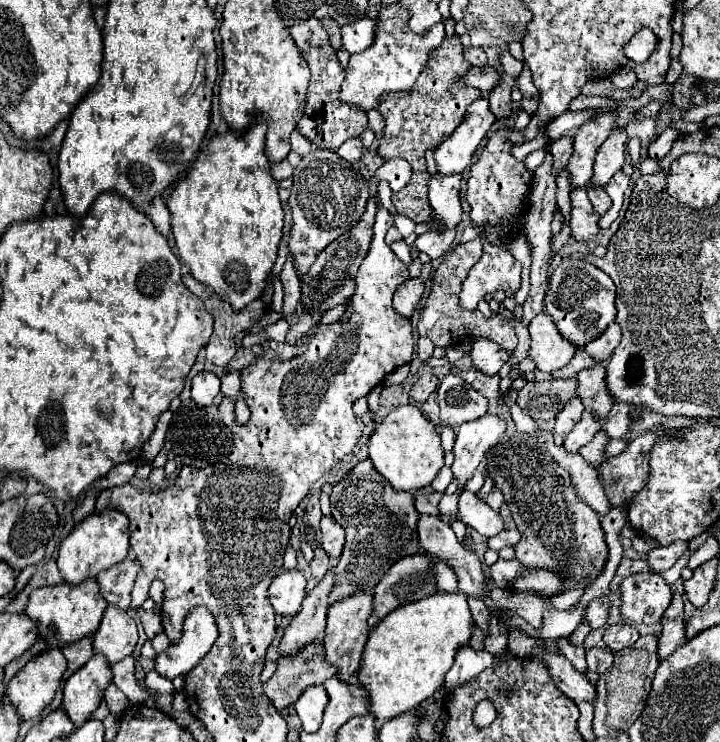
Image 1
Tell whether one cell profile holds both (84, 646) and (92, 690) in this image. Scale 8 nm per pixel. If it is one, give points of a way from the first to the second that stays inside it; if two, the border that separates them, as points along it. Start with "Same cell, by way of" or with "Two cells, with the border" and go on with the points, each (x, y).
Two cells, with the border (67, 678), (70, 678), (76, 671), (78, 671), (79, 668), (82, 668), (94, 655)

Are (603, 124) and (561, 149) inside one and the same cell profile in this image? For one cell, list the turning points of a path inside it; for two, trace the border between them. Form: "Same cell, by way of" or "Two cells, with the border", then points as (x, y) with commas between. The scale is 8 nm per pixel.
Two cells, with the border (565, 168), (565, 166), (567, 166), (568, 164), (568, 161), (571, 159), (572, 153), (574, 152), (573, 134)

